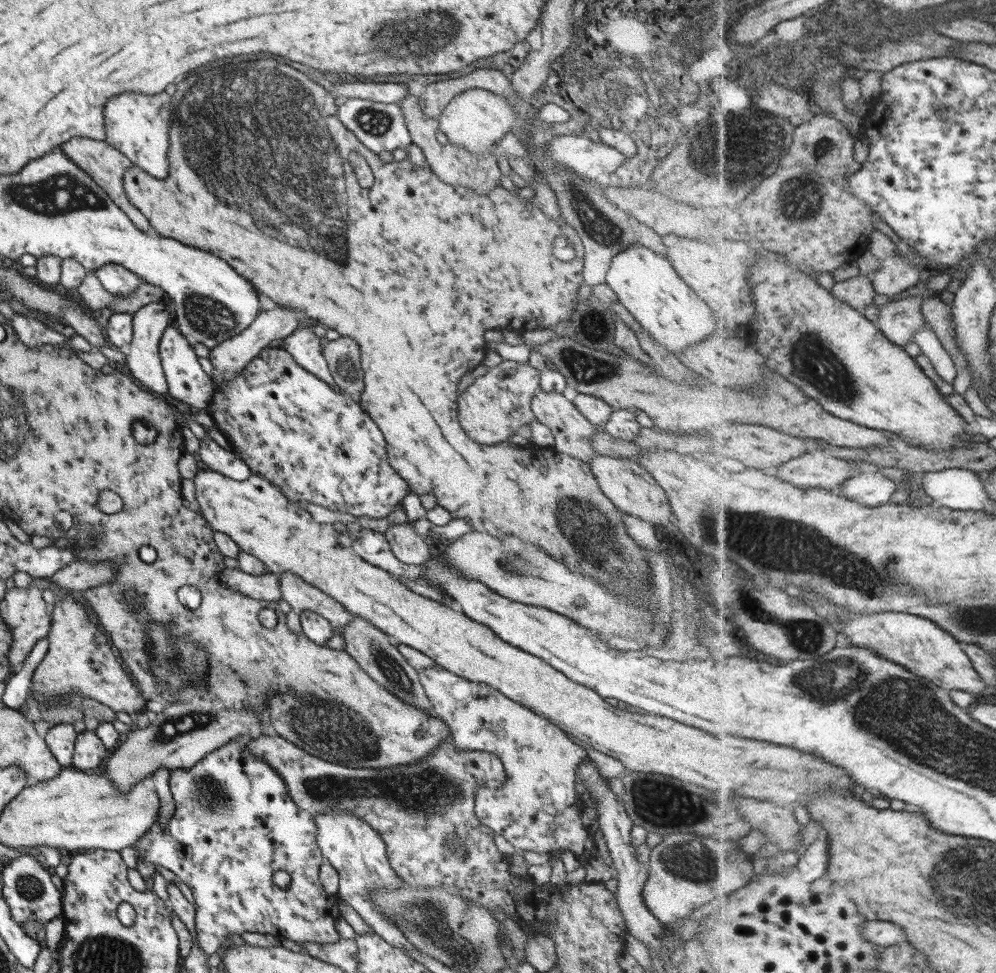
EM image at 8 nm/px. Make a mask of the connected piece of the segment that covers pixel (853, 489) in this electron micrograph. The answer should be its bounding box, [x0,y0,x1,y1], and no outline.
[841,472,898,507]

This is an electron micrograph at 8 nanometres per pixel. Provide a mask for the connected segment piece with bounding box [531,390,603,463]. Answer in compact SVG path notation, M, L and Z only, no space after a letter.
M538 391L538 393L533 396L531 409L535 414L534 420L540 421L551 430L552 435L555 438L554 449L556 449L559 453L573 456L574 458L583 460L587 463L597 455L597 452L588 446L588 436L592 437L594 433L600 432L603 429L592 424L592 422L590 422L575 407L575 404L568 401L562 393Z

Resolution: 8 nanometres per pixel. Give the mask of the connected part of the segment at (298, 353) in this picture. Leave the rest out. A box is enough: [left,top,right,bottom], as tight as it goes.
[280,326,341,392]

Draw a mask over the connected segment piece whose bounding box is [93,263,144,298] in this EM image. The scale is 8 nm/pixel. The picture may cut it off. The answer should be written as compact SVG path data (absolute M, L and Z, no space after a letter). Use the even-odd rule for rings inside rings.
M105 264L93 272L107 290L116 298L130 296L130 293L140 284L144 283L137 274L130 272L121 264Z

